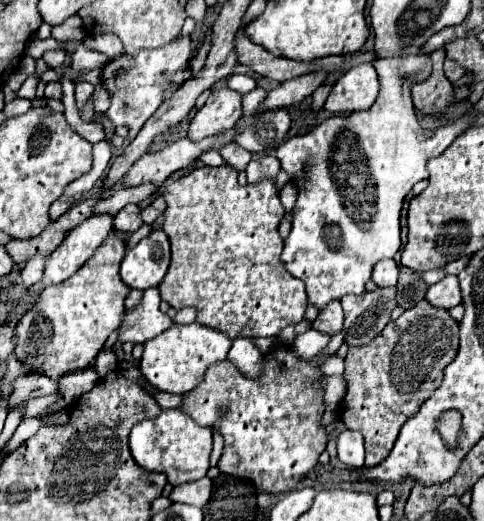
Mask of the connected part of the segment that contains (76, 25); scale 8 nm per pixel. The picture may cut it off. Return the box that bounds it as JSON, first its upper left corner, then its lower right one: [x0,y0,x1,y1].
[53,16,85,42]

